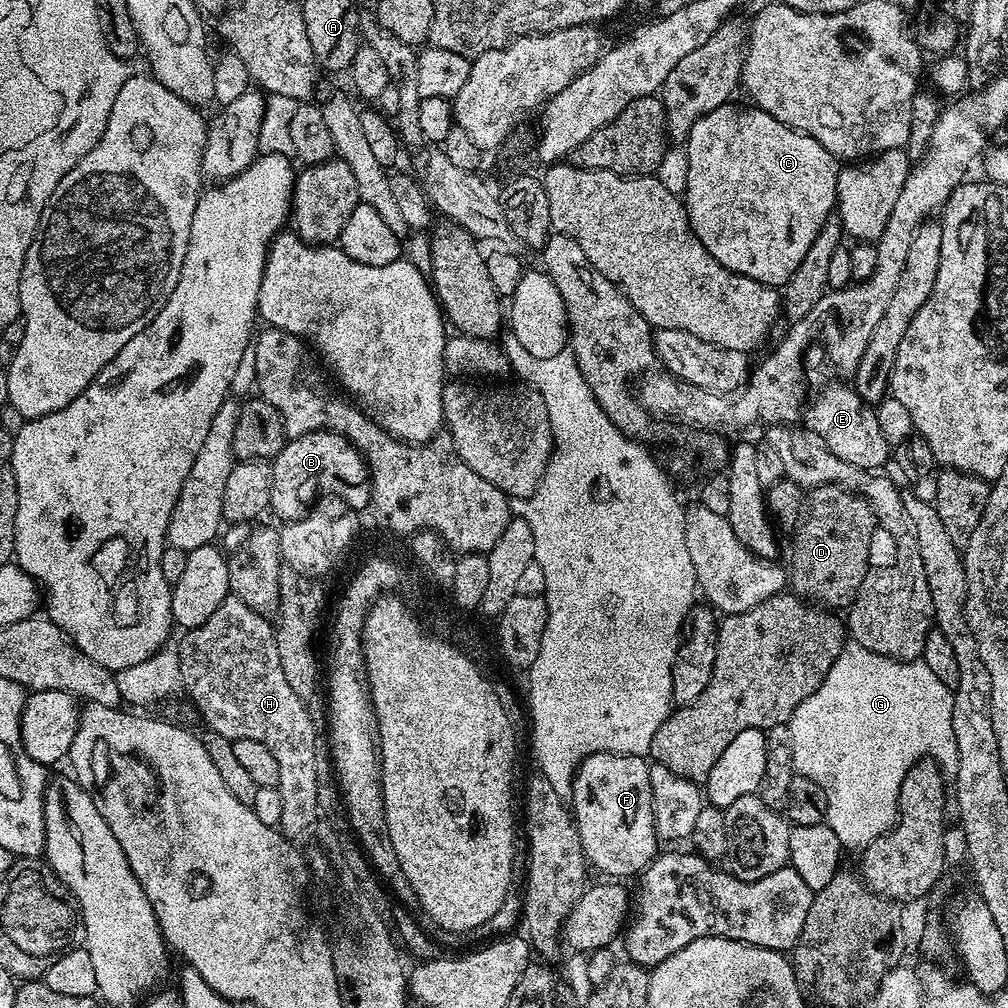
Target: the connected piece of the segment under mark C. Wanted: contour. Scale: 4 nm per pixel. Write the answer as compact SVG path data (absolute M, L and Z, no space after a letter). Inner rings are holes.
M729 102L718 106L718 110L710 110L698 122L694 122L694 130L690 130L686 141L686 151L690 170L686 174L686 190L682 194L684 209L688 212L688 221L692 227L692 232L706 246L706 250L726 270L742 274L746 278L754 278L763 284L773 286L783 286L787 283L795 272L801 271L805 267L804 259L808 256L808 251L816 244L816 239L820 236L820 231L824 228L824 223L828 220L828 215L833 215L836 207L836 191L838 190L838 174L842 167L841 161L836 159L826 146L822 146L814 138L807 136L805 132L796 132L790 126L778 122L770 114L766 114L762 109L755 106L739 108L736 102Z

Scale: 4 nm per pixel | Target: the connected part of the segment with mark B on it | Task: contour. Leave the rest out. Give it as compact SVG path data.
M311 432L293 436L270 463L270 508L281 516L281 521L299 520L301 516L308 515L315 505L312 503L319 496L337 496L340 500L348 500L347 507L352 510L367 509L371 505L372 477L368 475L368 463L360 451L337 432Z

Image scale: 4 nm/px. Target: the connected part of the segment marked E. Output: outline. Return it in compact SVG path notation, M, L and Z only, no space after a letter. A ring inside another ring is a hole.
M836 382L829 388L824 388L807 405L806 420L807 427L816 433L824 441L826 447L834 454L854 466L869 470L880 470L884 463L889 463L890 446L886 438L882 438L882 429L878 427L878 418L873 405L863 400L855 387L846 385L844 382ZM812 404L812 405L811 405Z

